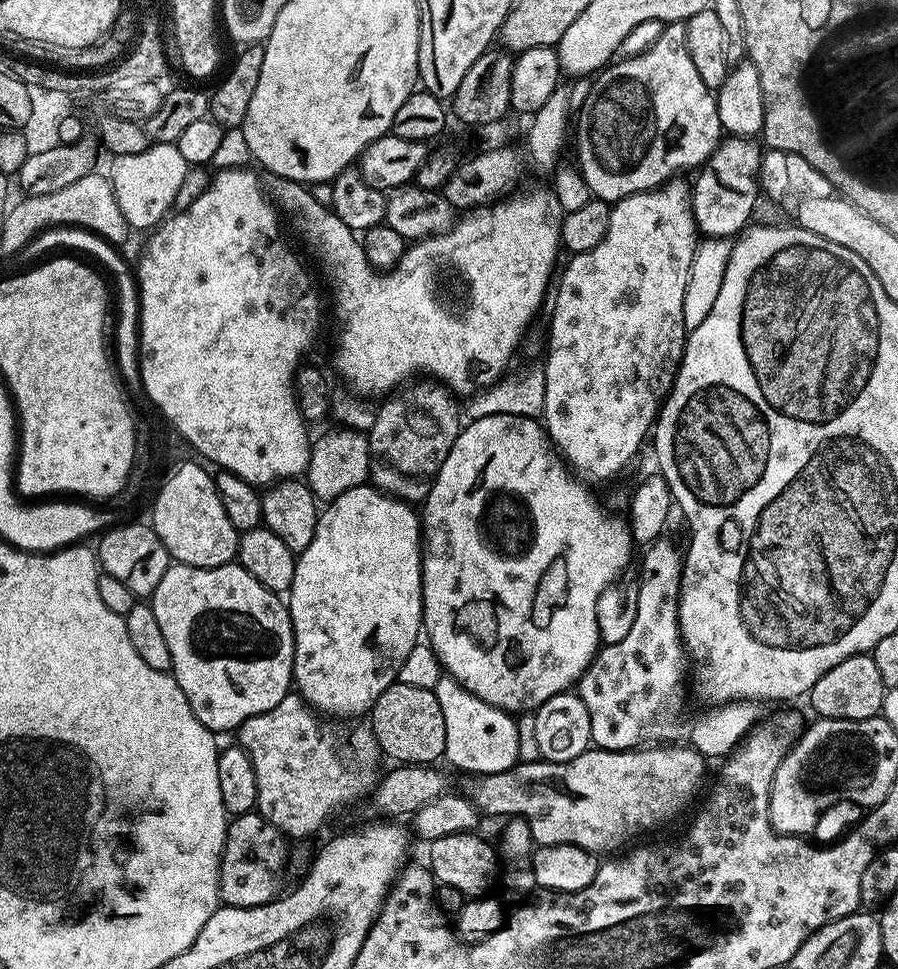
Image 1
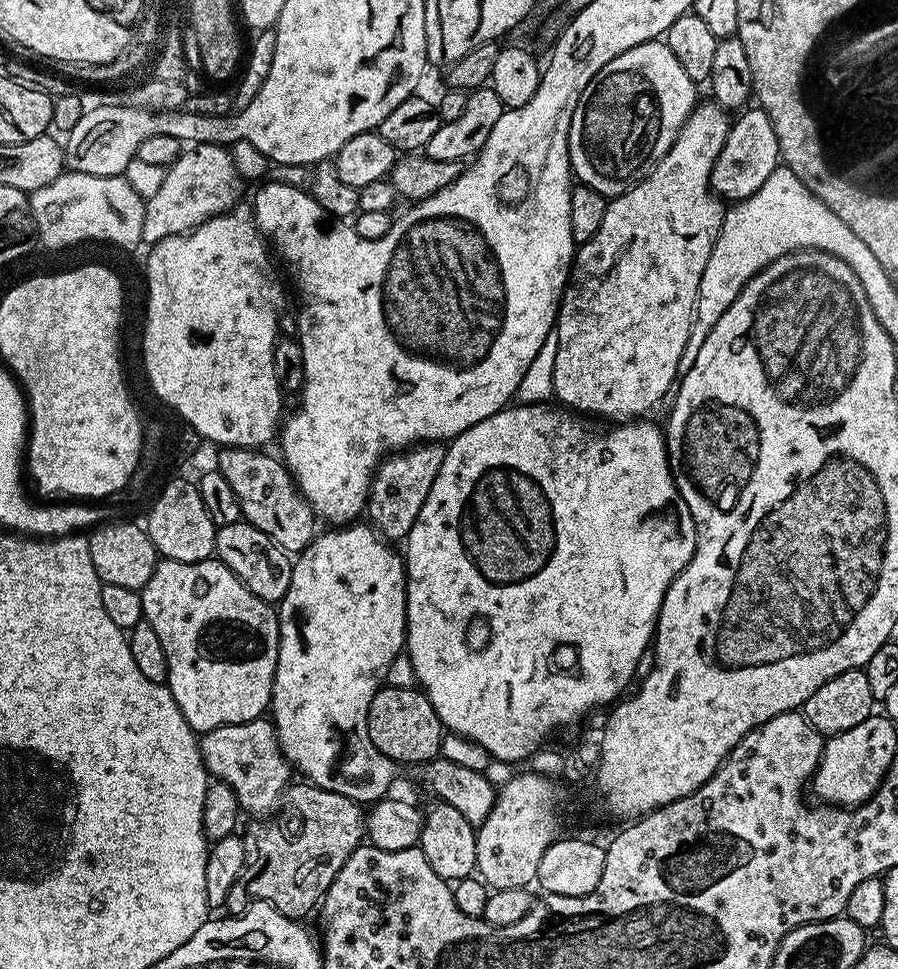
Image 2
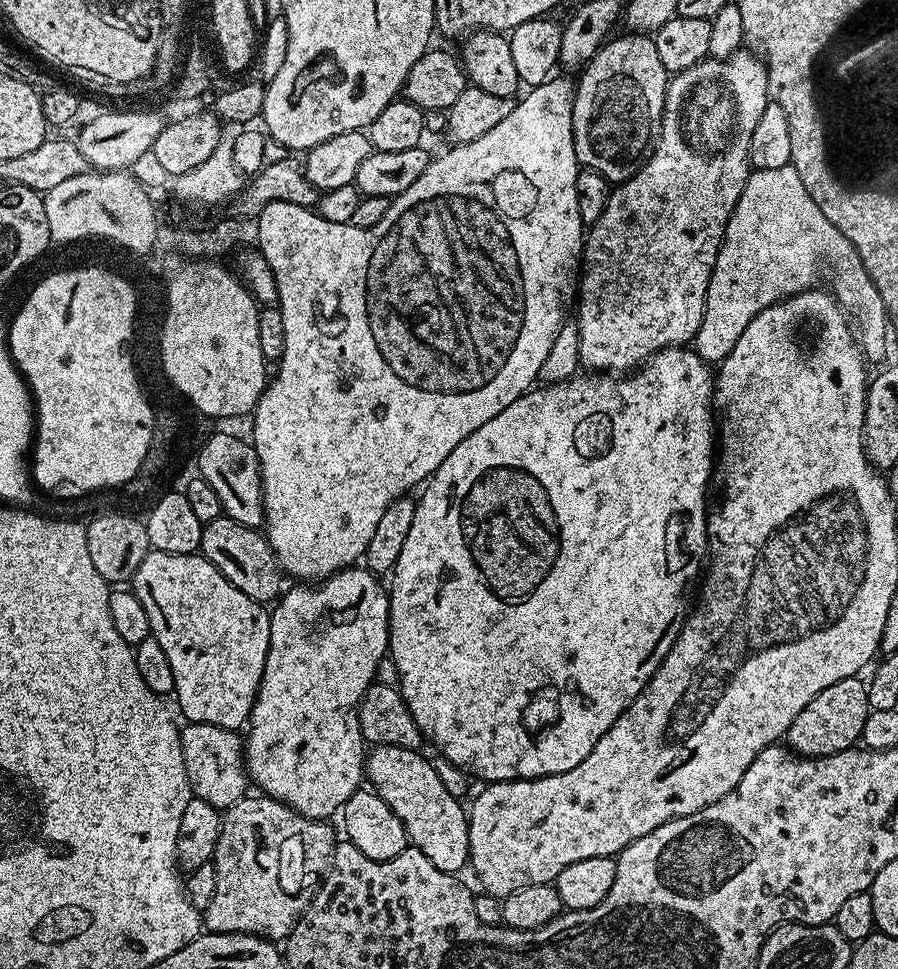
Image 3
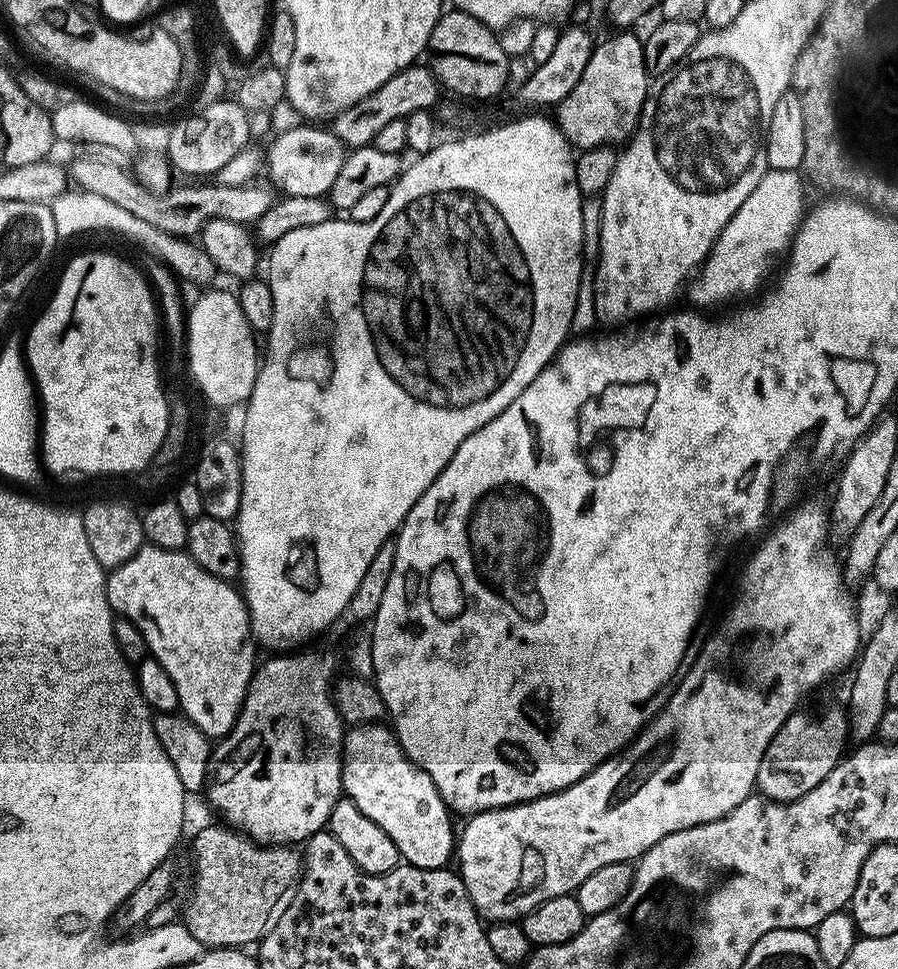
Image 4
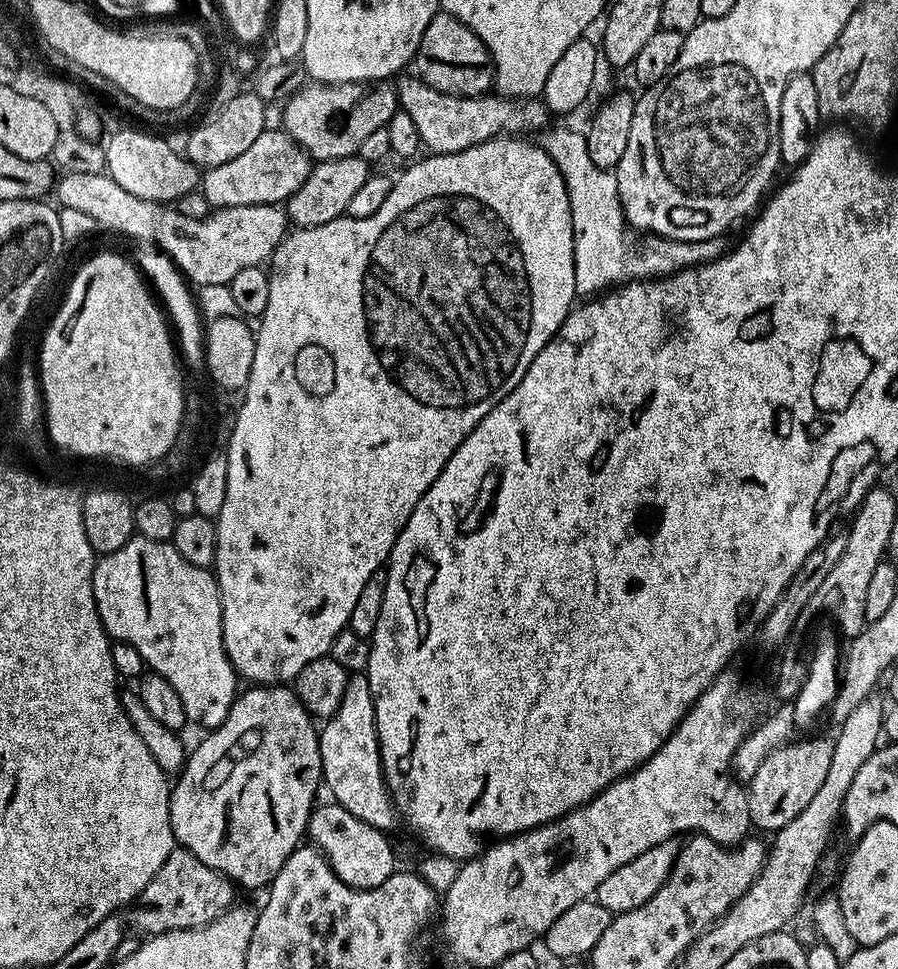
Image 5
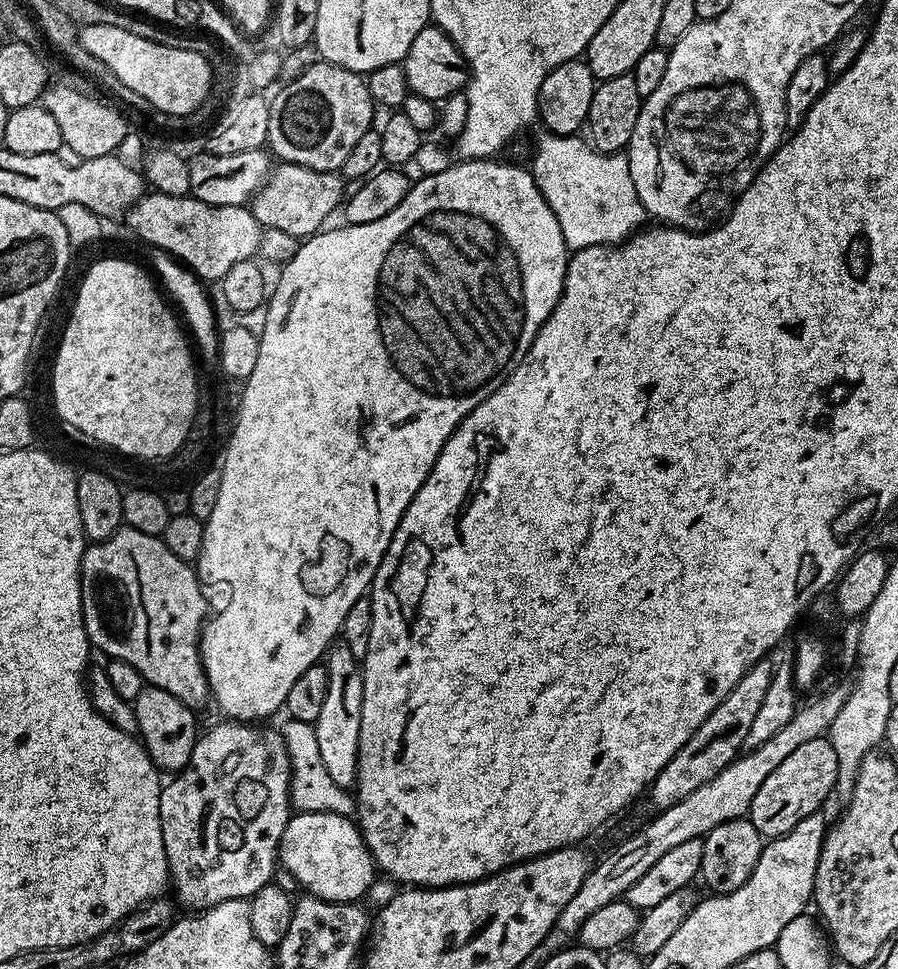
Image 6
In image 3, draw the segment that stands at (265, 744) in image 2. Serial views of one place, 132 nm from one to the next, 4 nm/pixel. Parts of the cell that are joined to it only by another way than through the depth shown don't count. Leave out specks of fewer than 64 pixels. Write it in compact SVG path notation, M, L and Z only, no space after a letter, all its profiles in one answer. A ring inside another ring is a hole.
M188 722L180 728L180 745L193 796L221 810L227 810L244 799L250 788L250 777L244 766L245 741L239 731L213 724Z

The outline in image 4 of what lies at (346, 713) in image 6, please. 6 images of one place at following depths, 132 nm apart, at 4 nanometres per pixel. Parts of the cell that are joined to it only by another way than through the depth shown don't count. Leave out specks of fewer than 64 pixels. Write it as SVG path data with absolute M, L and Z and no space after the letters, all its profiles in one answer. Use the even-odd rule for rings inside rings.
M381 722L379 724L358 724L352 727L349 727L344 734L344 757L342 758L342 786L344 787L343 795L354 802L354 806L358 806L358 810L362 810L362 814L366 814L366 818L370 818L370 822L374 822L377 826L381 828L381 830L386 830L386 834L390 837L390 842L394 842L394 846L398 846L398 854L400 855L401 861L406 864L413 864L416 868L425 868L426 870L434 870L435 868L448 868L450 862L448 859L453 859L454 849L458 844L458 832L454 827L452 829L452 819L454 819L453 813L446 806L446 802L442 798L442 794L438 794L438 790L434 786L434 782L430 778L430 774L426 774L421 770L421 768L416 767L416 765L410 763L408 760L408 755L402 750L402 746L396 740L396 733L392 731L391 727L387 723Z

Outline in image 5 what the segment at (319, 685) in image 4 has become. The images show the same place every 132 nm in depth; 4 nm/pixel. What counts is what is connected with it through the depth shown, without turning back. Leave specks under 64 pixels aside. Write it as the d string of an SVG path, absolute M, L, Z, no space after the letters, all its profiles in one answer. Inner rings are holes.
M252 686L249 692L241 691L236 701L230 706L230 714L219 724L211 729L208 736L196 749L187 753L184 767L180 769L170 788L168 805L170 806L170 822L172 823L172 839L181 848L185 848L198 862L210 866L210 870L218 870L227 876L233 884L244 888L267 889L273 878L282 870L286 858L295 848L301 847L308 830L308 820L312 816L313 808L317 807L316 791L322 788L322 758L320 757L320 738L314 717L302 706L295 691L288 686Z

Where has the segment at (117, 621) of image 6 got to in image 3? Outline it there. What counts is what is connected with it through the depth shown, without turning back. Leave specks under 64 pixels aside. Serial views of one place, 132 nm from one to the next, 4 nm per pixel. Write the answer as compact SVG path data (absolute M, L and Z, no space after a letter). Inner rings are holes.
M149 550L142 566L132 576L130 587L150 617L151 636L170 658L174 670L174 700L184 711L184 720L240 730L249 723L252 707L262 682L270 646L269 609L242 594L206 557L199 554L166 554Z

